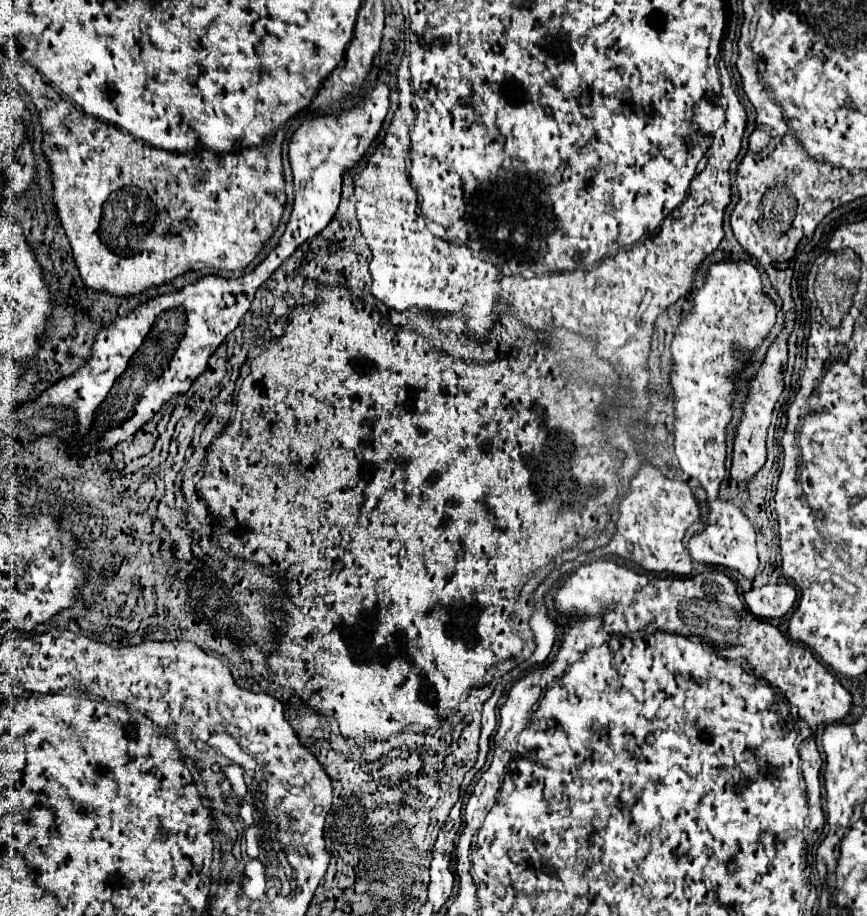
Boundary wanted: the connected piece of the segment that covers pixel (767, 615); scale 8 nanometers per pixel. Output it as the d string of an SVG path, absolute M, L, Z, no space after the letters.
M776 583L776 585L764 585L760 589L752 589L744 593L748 611L758 619L778 619L784 617L794 601L796 601L796 589L788 583Z

